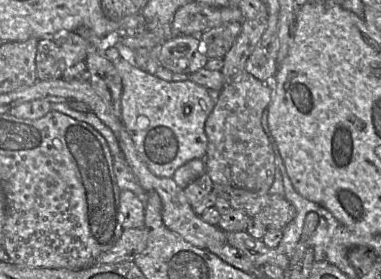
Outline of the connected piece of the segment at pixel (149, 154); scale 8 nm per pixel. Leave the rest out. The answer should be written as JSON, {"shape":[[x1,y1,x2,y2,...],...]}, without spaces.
{"shape":[[115,46,99,49,99,53,112,62,120,75,121,121,150,171,159,177,172,177,188,161,204,159,208,143,205,122,216,103,215,95,190,80,165,81,135,67]]}

